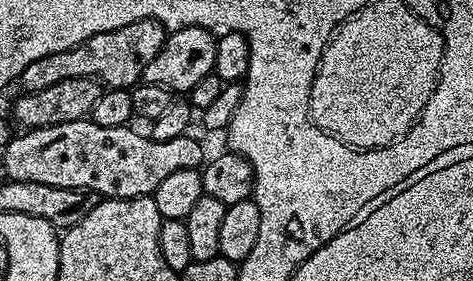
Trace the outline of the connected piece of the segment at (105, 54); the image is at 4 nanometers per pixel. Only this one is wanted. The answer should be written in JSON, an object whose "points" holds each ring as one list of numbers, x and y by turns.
{"points":[[157,20,131,22,131,26,119,26,119,30,95,34,71,50,59,50,59,54,47,54,47,58,31,62,31,66,23,70,20,87,23,86,25,92,38,92,55,86,55,82,63,82,63,78,91,78,105,88,132,89,142,83,148,64,163,50,166,35,167,29]]}

